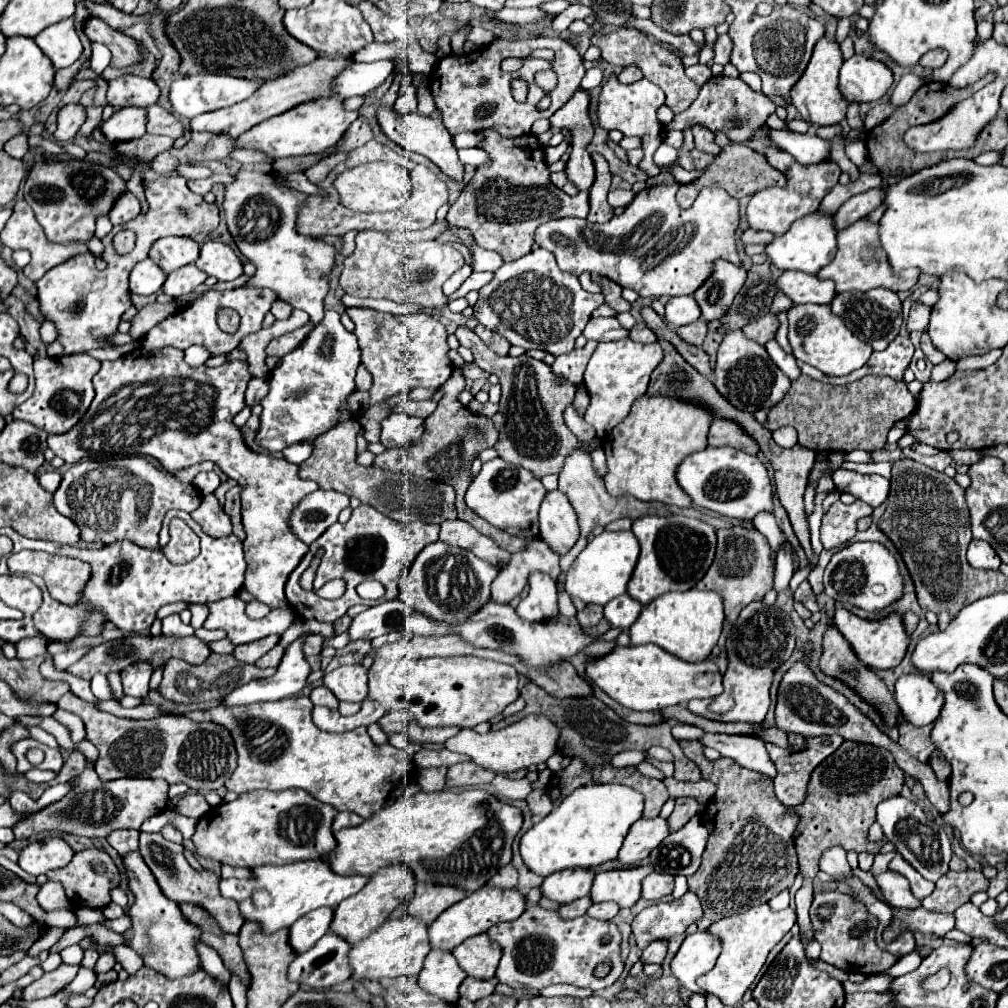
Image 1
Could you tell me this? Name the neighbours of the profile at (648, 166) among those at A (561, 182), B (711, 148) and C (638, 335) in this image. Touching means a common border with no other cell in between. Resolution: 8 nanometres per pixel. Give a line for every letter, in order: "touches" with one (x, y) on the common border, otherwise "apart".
A: apart
B: apart
C: apart

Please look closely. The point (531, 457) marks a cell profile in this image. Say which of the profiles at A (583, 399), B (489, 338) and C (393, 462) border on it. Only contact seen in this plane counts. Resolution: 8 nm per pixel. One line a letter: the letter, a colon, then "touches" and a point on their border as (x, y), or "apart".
A: touches (574, 395)
B: touches (487, 345)
C: touches (497, 439)

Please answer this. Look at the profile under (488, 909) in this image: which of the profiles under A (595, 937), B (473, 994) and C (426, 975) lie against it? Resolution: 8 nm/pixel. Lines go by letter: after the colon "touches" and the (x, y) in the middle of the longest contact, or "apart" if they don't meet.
A: touches (507, 920)
B: apart
C: touches (442, 950)

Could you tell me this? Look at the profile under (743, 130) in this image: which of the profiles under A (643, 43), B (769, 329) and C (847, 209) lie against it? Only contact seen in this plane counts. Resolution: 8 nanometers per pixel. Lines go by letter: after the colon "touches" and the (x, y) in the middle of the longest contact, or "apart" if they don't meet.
A: touches (691, 103)
B: apart
C: apart

